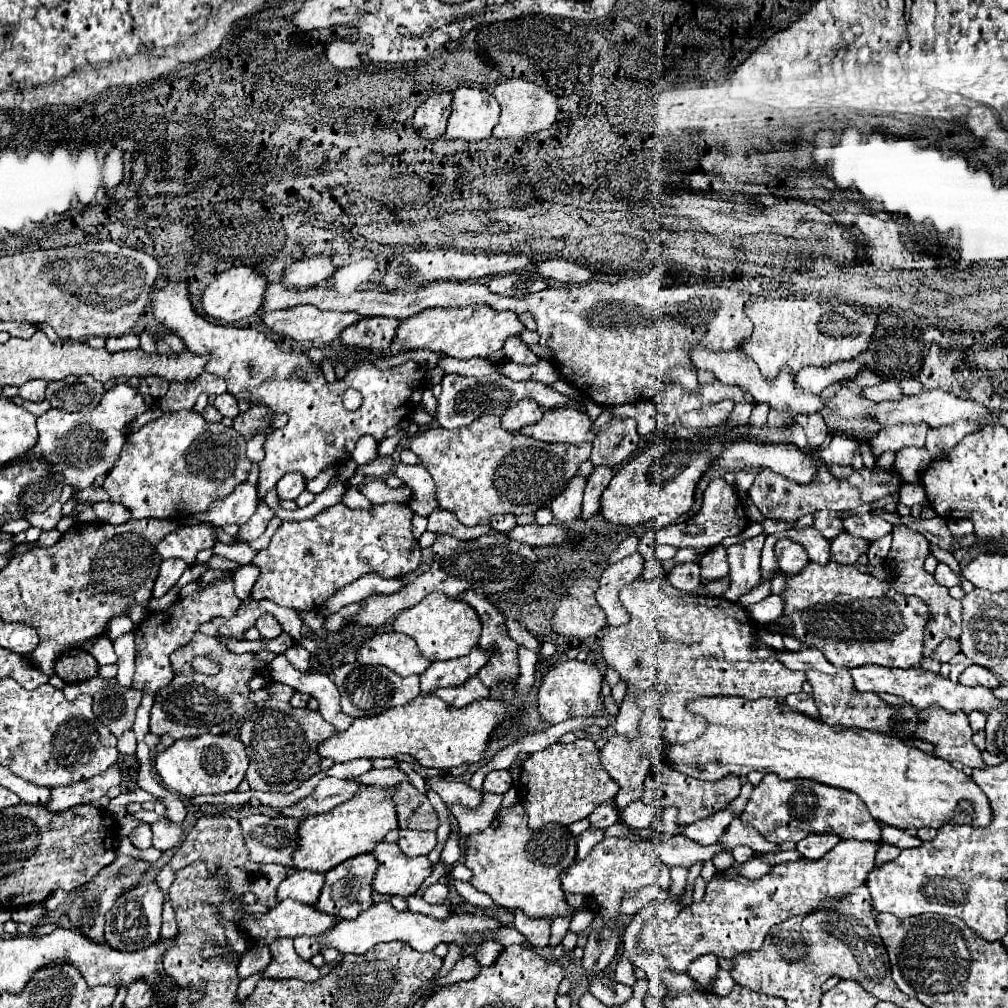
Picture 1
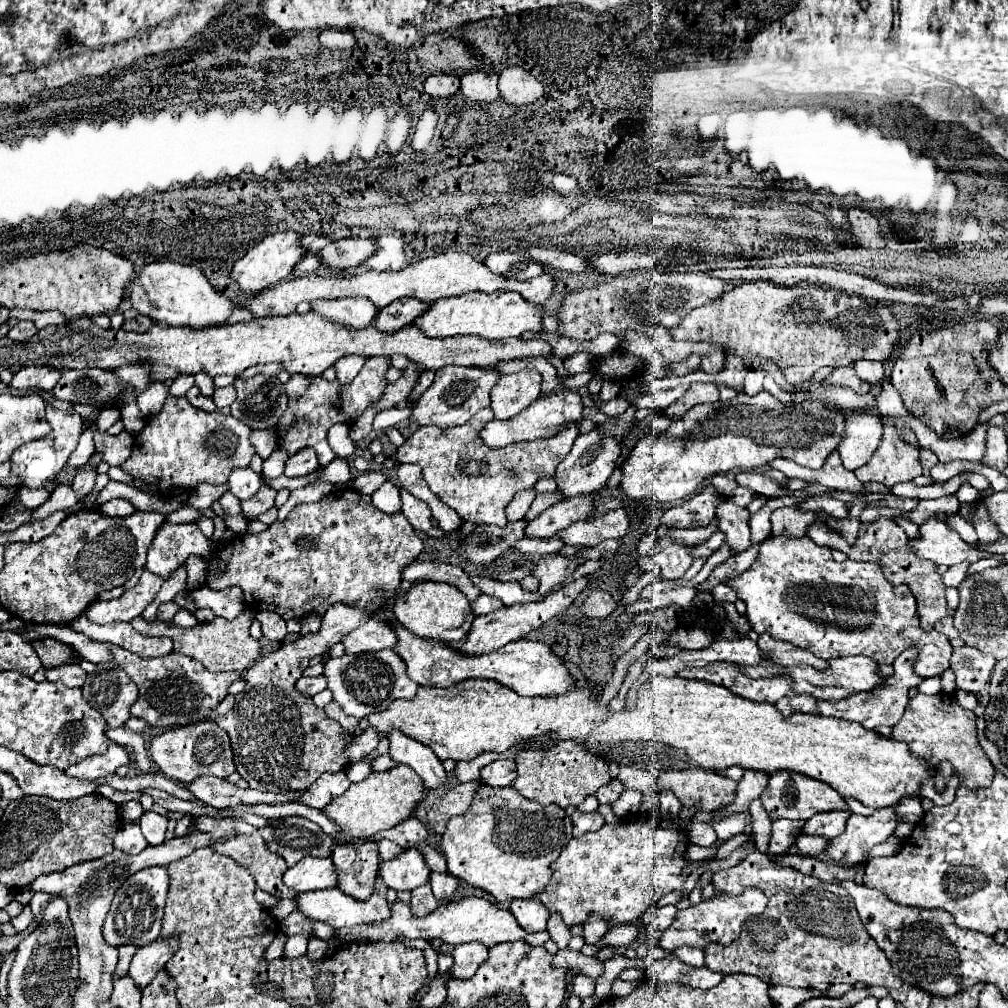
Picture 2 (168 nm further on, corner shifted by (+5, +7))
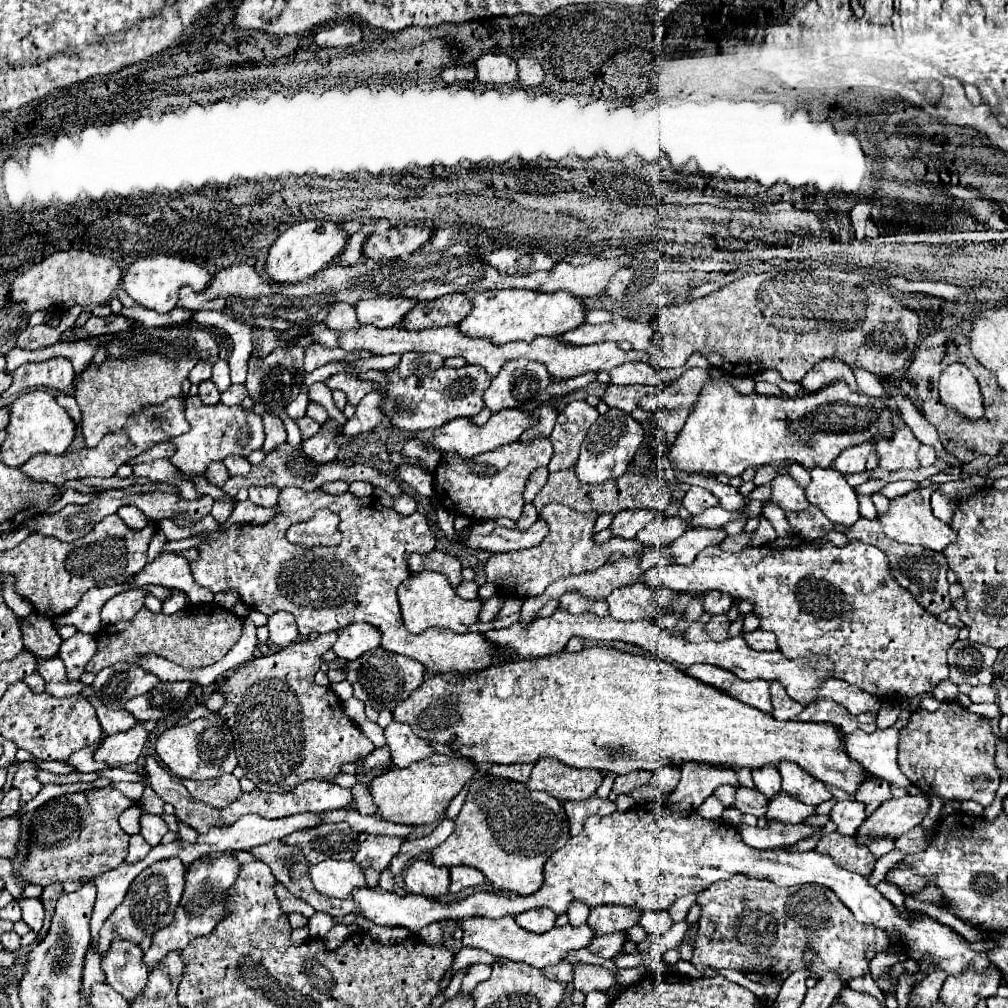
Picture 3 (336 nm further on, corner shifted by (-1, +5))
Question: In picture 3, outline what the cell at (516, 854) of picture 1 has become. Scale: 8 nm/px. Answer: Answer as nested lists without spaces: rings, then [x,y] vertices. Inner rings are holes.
[[[482,777],[470,785],[452,835],[432,851],[432,863],[440,867],[468,865],[484,873],[496,891],[532,895],[542,887],[544,863],[570,839],[562,803],[546,791],[530,791],[522,783]]]

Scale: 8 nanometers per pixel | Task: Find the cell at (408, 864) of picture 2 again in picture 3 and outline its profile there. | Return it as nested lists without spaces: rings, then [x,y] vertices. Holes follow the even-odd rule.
[[[416,859],[408,865],[404,875],[406,891],[418,893],[424,897],[440,897],[448,893],[450,871],[446,867],[436,867],[430,861]]]

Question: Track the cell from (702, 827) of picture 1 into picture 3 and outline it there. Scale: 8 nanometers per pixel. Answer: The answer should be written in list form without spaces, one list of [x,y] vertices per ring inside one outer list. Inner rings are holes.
[[[776,767],[754,769],[752,777],[756,777],[756,789],[762,791],[768,799],[772,799],[780,791],[780,773]]]

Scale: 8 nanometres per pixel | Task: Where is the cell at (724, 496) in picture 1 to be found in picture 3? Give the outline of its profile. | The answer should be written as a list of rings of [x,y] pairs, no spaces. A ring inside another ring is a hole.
[[[690,487],[688,493],[684,495],[684,509],[690,515],[700,515],[706,509],[716,507],[716,505],[718,505],[718,499],[712,493],[708,493],[706,489],[702,489],[702,487]]]

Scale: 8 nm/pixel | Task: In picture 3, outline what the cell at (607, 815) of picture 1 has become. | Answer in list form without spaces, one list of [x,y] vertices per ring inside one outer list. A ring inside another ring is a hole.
[[[630,771],[630,773],[626,773],[626,775],[616,775],[612,791],[614,791],[616,795],[632,793],[634,789],[642,787],[644,783],[648,783],[650,777],[652,777],[650,771]]]

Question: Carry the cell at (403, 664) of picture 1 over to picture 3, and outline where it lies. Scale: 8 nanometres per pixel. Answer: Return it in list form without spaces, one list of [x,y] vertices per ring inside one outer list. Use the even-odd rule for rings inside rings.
[[[354,623],[340,631],[340,637],[334,643],[332,651],[340,659],[354,661],[360,655],[364,655],[368,649],[376,649],[380,641],[382,641],[382,635],[370,623]]]

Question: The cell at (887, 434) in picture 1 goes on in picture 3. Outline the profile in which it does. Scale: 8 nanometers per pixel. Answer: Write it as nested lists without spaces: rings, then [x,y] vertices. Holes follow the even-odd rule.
[[[866,441],[854,447],[848,447],[844,453],[840,453],[834,461],[834,469],[840,473],[862,473],[866,469],[866,459],[872,453],[874,441]]]

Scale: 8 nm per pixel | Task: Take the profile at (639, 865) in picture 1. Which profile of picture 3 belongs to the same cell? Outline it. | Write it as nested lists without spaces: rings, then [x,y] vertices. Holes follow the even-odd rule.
[[[650,803],[636,805],[626,813],[616,811],[610,817],[588,817],[582,833],[568,839],[568,843],[546,861],[544,885],[534,895],[520,897],[478,891],[462,901],[446,905],[424,895],[396,895],[376,887],[354,889],[350,899],[358,905],[358,917],[384,927],[402,925],[416,933],[432,921],[458,921],[474,915],[514,917],[536,907],[548,907],[556,915],[562,915],[574,901],[582,901],[588,907],[626,905],[638,911],[670,909],[670,905],[680,897],[702,891],[714,881],[728,879],[734,873],[770,879],[782,887],[800,883],[830,887],[860,923],[884,929],[892,943],[898,943],[906,951],[908,959],[918,963],[920,973],[932,973],[936,969],[944,971],[946,975],[960,977],[970,967],[982,973],[994,967],[988,951],[972,949],[972,943],[968,943],[956,929],[928,917],[926,913],[896,909],[892,901],[888,901],[874,885],[868,883],[866,877],[838,867],[828,855],[816,851],[790,853],[784,849],[750,849],[740,839],[736,829],[722,819],[704,819],[696,811],[674,811],[668,805],[650,807]]]

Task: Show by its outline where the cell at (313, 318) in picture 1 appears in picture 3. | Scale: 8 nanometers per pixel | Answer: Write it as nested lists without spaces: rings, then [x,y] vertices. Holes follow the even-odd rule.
[[[394,297],[394,299],[360,299],[354,309],[362,325],[370,323],[374,327],[394,327],[402,317],[416,305],[414,299]]]

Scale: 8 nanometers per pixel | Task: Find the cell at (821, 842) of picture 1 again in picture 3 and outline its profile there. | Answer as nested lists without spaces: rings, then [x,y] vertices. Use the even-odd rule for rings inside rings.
[[[840,801],[830,811],[830,821],[836,823],[840,835],[854,835],[864,819],[864,805],[858,801]]]

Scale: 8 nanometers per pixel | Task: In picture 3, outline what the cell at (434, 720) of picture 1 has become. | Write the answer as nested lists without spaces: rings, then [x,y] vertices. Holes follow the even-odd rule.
[[[584,647],[578,653],[558,653],[558,655],[550,655],[550,657],[542,657],[542,659],[522,659],[522,661],[514,661],[514,663],[504,663],[504,665],[496,665],[496,667],[488,667],[482,671],[474,671],[468,677],[458,675],[458,673],[444,673],[444,675],[434,675],[428,677],[416,691],[412,691],[412,695],[402,701],[400,705],[396,705],[392,709],[394,721],[404,721],[412,727],[412,731],[430,741],[430,743],[446,743],[450,745],[450,749],[456,755],[462,755],[474,763],[536,763],[542,757],[554,757],[560,763],[568,765],[568,767],[590,767],[590,769],[600,769],[606,773],[616,773],[616,775],[624,775],[630,771],[656,771],[664,765],[674,765],[680,767],[686,761],[696,761],[696,763],[710,763],[710,765],[728,765],[734,769],[740,767],[748,767],[748,769],[760,769],[766,765],[780,765],[782,761],[792,761],[796,765],[800,765],[804,771],[808,771],[810,775],[814,775],[816,779],[820,779],[822,783],[828,785],[836,785],[840,789],[844,789],[846,793],[854,795],[860,785],[868,779],[872,779],[870,773],[866,773],[862,769],[862,765],[858,765],[858,761],[850,761],[850,757],[846,757],[844,749],[842,749],[842,733],[838,731],[836,725],[826,725],[826,723],[804,723],[804,721],[778,721],[768,713],[762,713],[746,703],[740,703],[738,699],[722,693],[720,689],[714,689],[712,685],[706,685],[690,675],[686,675],[684,671],[676,669],[672,663],[666,661],[658,661],[658,659],[646,659],[646,657],[638,657],[638,655],[630,655],[630,653],[620,653],[618,649],[610,649],[610,647]]]

